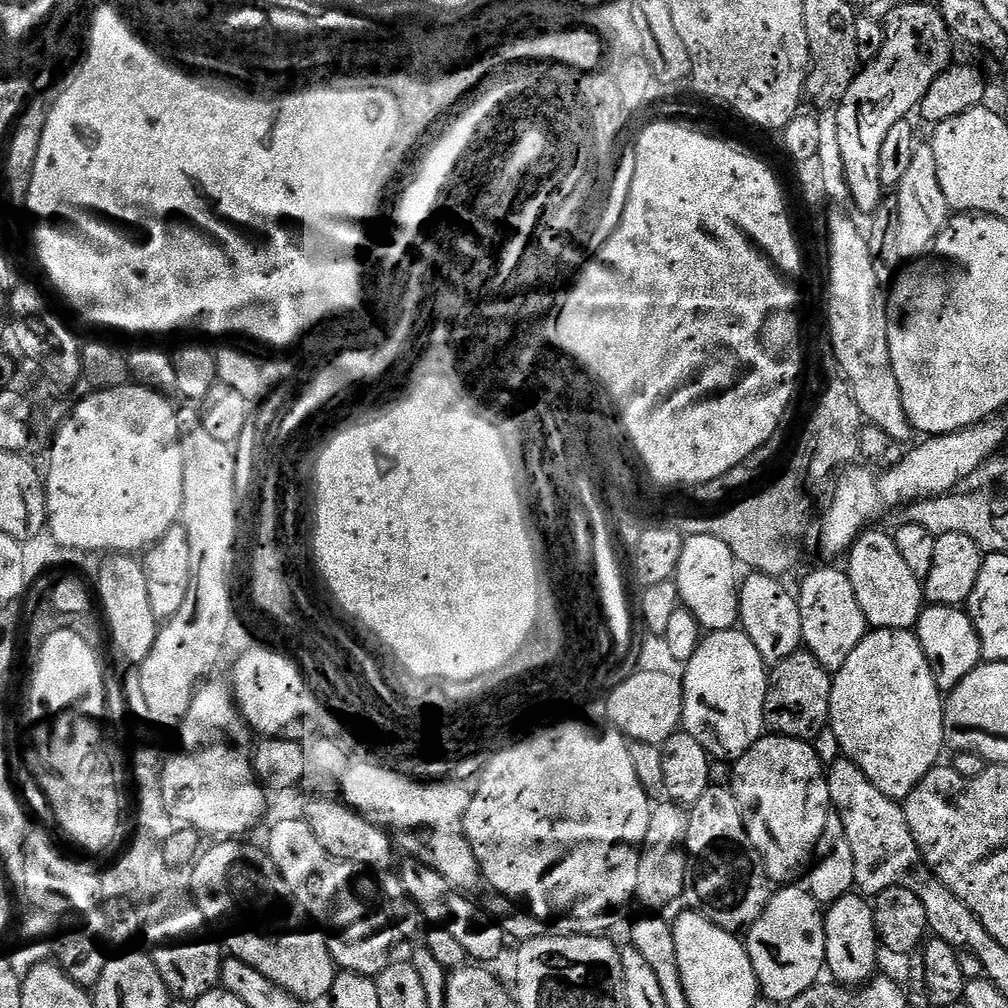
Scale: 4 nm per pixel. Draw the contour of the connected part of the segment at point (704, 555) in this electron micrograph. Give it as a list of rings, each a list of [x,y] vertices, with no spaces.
[[[703,534],[695,535],[685,539],[675,572],[674,581],[679,592],[679,603],[692,613],[692,617],[696,619],[696,623],[700,625],[701,629],[708,632],[726,632],[735,629],[740,619],[741,586],[738,576],[736,580],[736,568],[738,569],[736,556],[730,550],[730,546],[726,546],[726,542],[722,542],[722,538]]]

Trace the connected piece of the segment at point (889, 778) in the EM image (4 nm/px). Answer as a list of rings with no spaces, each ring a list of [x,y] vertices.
[[[877,628],[869,631],[868,635],[862,638],[862,642],[858,642],[858,646],[852,651],[850,658],[846,658],[846,662],[835,673],[828,718],[834,738],[838,738],[840,743],[841,753],[857,764],[862,770],[862,774],[866,774],[866,778],[870,778],[870,782],[874,782],[874,786],[878,786],[878,790],[882,790],[882,794],[886,794],[891,800],[903,802],[916,789],[918,782],[922,782],[926,773],[937,767],[939,760],[936,759],[939,758],[940,751],[945,751],[944,702],[945,697],[942,695],[942,689],[938,686],[936,675],[932,672],[932,666],[922,650],[920,639],[916,636],[915,631],[902,628]]]

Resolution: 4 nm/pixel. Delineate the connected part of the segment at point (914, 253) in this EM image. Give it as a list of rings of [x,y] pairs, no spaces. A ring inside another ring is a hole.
[[[924,142],[917,147],[914,158],[910,158],[910,167],[906,174],[902,174],[902,182],[894,189],[894,195],[898,202],[899,253],[904,262],[912,262],[933,247],[936,235],[950,219],[946,194],[942,194],[942,186],[938,186],[938,168],[934,166],[931,143]]]

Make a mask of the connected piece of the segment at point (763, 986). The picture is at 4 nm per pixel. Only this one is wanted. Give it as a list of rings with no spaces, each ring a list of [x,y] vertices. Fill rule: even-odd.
[[[796,886],[781,887],[784,888],[781,892],[780,889],[773,891],[766,910],[760,915],[758,922],[754,922],[746,932],[746,947],[750,962],[753,963],[754,974],[757,975],[759,991],[763,999],[776,1000],[782,1006],[786,1006],[806,990],[815,988],[821,979],[820,971],[823,973],[826,968],[826,930],[822,905],[808,893],[807,887],[792,887]]]

